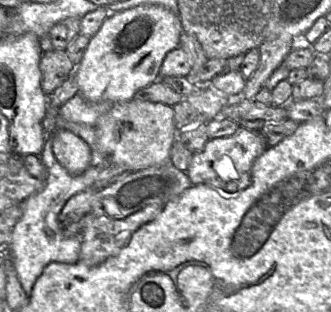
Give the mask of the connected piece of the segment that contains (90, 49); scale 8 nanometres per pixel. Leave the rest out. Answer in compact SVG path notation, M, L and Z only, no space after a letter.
M139 5L120 12L110 13L99 31L90 39L84 56L74 75L78 93L92 103L126 102L136 93L160 79L160 68L166 54L181 45L182 24L179 15L161 5Z

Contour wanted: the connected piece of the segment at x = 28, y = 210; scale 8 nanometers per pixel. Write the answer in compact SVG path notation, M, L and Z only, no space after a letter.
M47 136L40 159L47 170L45 186L23 202L23 214L16 223L11 238L13 267L24 291L29 295L36 280L48 264L52 262L75 264L79 262L83 234L66 235L65 226L61 224L59 214L71 197L88 189L84 178L71 175L60 164L53 153L52 141Z

